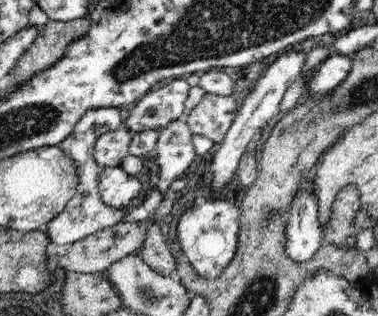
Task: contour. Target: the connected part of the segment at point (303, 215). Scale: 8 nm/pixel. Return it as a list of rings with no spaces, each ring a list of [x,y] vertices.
[[[300,192],[291,203],[284,251],[297,264],[308,262],[320,248],[320,238],[317,199],[309,192]]]

